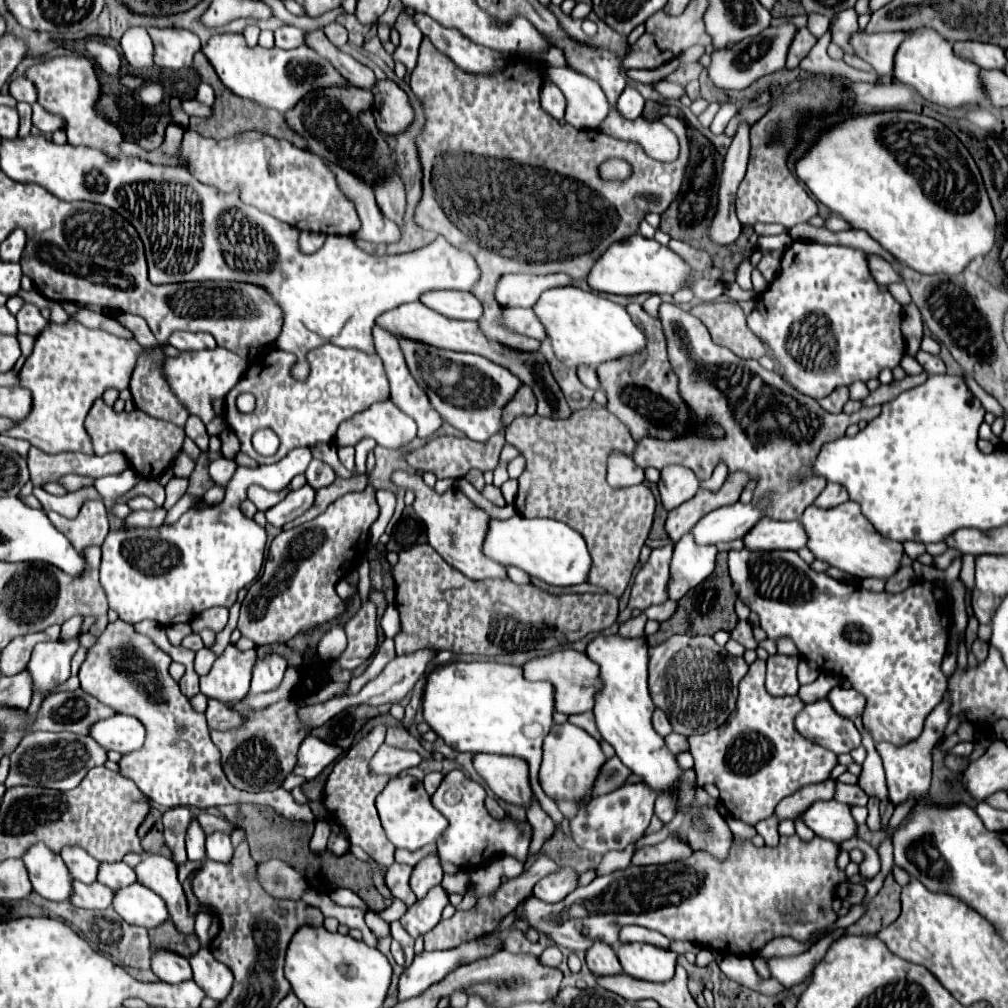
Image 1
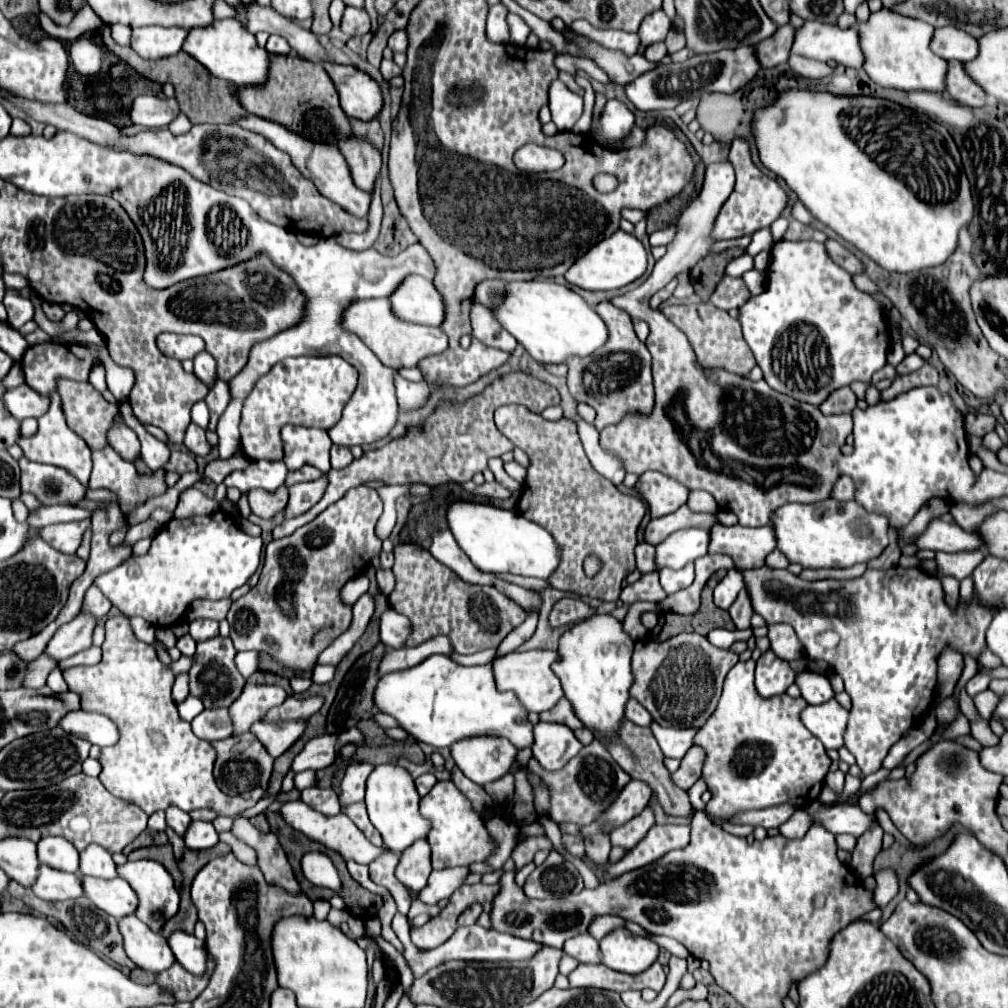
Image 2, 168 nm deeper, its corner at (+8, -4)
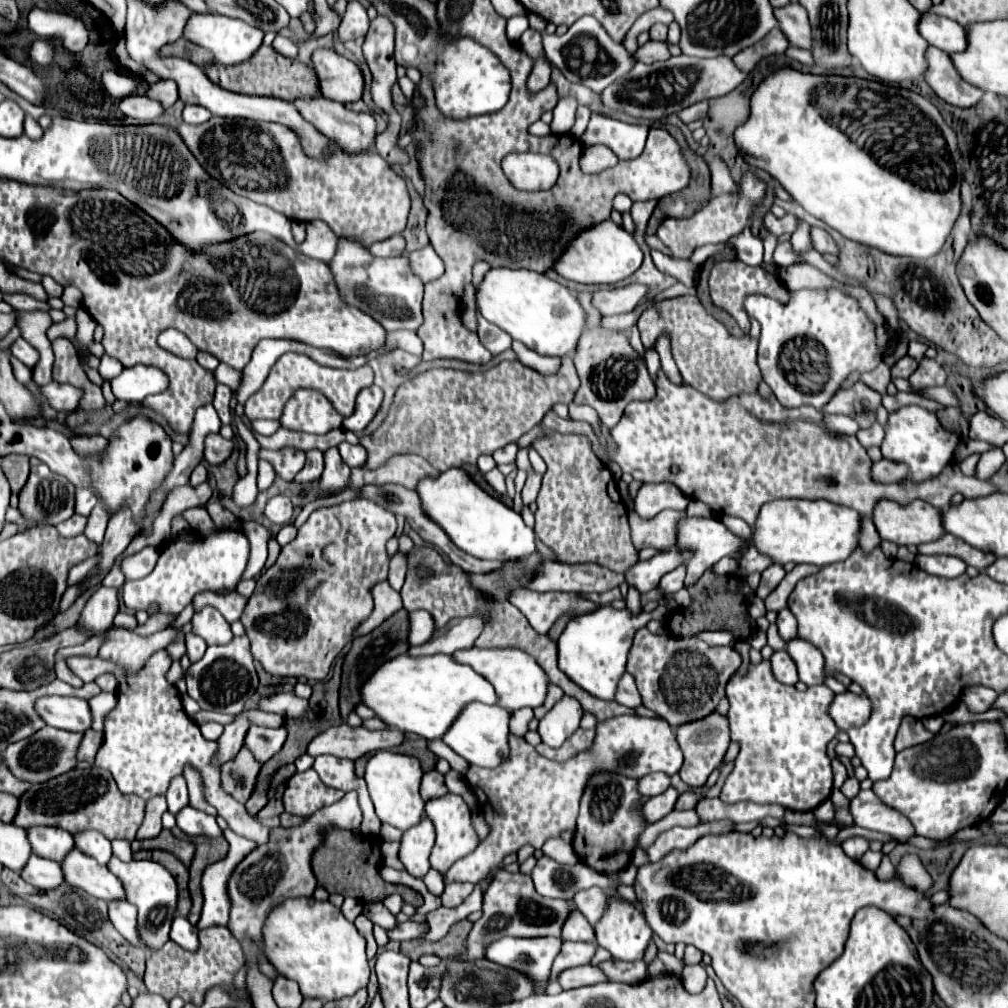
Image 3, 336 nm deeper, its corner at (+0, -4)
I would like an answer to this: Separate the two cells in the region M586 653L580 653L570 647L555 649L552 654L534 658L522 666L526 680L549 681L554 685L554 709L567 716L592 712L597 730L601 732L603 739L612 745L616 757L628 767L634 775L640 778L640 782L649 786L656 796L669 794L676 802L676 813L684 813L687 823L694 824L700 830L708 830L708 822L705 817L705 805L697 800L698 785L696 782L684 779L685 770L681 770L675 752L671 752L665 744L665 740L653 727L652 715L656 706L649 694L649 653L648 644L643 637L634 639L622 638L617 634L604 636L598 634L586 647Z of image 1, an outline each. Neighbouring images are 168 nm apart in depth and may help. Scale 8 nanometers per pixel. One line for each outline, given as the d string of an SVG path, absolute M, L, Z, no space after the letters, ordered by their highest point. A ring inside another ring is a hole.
M598 634L586 647L586 655L600 669L604 687L596 698L593 716L597 730L603 739L612 745L616 757L628 767L640 782L649 786L656 796L669 794L676 802L676 813L684 813L687 823L700 830L708 830L705 805L697 800L698 785L684 779L675 752L671 752L665 740L653 727L652 715L656 706L649 694L649 653L648 644L643 637L622 638L617 634L604 636Z
M568 646L555 649L552 654L534 658L526 662L522 668L526 680L544 680L554 685L554 709L567 716L593 712L596 698L604 687L597 663L594 663L586 653L580 653Z

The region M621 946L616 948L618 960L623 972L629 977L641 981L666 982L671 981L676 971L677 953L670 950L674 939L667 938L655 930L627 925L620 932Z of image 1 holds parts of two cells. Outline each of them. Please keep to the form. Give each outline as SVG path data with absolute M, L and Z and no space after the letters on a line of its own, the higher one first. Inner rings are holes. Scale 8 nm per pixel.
M627 925L620 932L621 943L647 943L660 947L660 949L670 949L674 939L667 938L655 930L649 930L644 927Z
M622 943L615 949L623 972L641 981L671 981L676 971L677 953L647 943Z

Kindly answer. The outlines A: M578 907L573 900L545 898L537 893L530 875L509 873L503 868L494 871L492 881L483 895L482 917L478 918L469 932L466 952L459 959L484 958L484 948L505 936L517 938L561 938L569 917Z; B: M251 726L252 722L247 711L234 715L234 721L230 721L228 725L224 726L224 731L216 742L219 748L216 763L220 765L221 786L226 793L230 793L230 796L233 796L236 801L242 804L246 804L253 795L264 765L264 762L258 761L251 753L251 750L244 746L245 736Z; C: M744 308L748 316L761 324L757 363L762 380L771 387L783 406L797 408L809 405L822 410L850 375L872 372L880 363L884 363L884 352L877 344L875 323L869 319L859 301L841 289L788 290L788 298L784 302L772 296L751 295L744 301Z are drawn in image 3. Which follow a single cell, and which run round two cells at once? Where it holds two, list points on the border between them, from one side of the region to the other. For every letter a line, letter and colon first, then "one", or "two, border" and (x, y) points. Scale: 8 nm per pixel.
A: one
B: two, border (243, 745), (233, 758), (226, 760), (220, 766)
C: one

